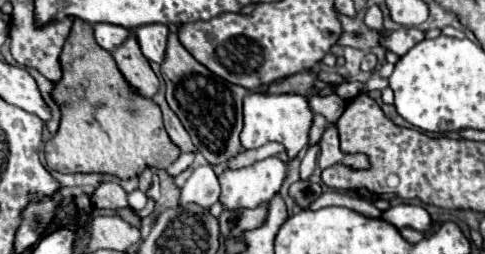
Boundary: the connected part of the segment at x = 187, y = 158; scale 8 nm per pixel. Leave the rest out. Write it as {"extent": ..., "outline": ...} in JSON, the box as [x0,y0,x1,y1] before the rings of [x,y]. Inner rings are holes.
{"extent":[167,153,193,177],"outline":[[[181,153],[181,157],[167,169],[167,175],[171,175],[171,177],[177,177],[179,173],[183,173],[191,163],[193,163],[193,153]]]}

